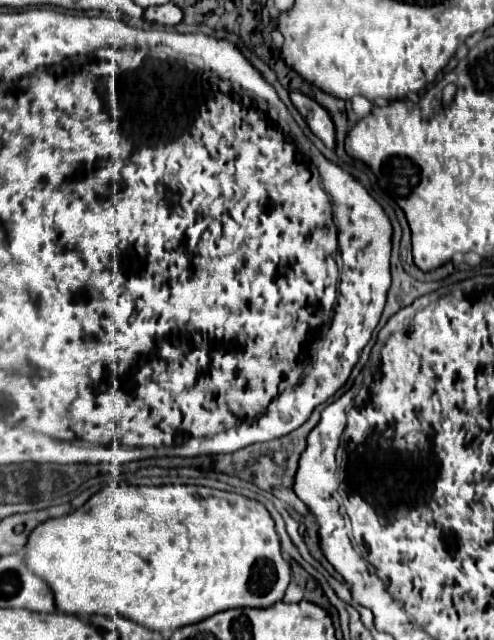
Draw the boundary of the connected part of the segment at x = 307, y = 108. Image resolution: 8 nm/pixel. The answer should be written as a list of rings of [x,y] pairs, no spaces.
[[[290,92],[290,100],[296,106],[296,110],[302,114],[310,130],[326,144],[326,148],[334,148],[334,124],[328,116],[328,112],[316,104],[316,100],[300,94],[300,92]]]

